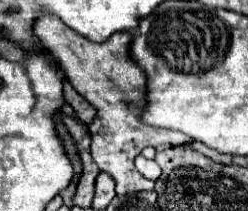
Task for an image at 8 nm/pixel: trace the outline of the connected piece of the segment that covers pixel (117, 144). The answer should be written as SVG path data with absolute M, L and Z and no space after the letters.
M40 17L36 21L34 33L40 37L42 45L54 53L58 59L62 71L70 79L72 87L88 99L96 107L96 117L88 125L92 135L92 157L96 159L98 167L106 171L116 181L116 193L136 193L144 189L154 189L154 181L144 179L138 169L134 167L136 155L148 145L190 145L194 143L188 135L180 131L170 129L158 129L152 125L142 123L140 115L144 111L146 101L146 73L142 67L138 67L130 57L130 43L132 33L118 33L112 35L106 43L92 43L80 35L76 35L72 29L64 27L60 19Z

